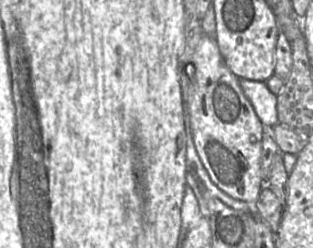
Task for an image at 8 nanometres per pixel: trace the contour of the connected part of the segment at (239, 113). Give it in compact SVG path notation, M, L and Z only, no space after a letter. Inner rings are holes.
M203 34L192 57L194 75L188 95L193 142L211 181L228 196L254 204L265 182L261 175L265 127L245 97L237 78L227 67L215 37Z

